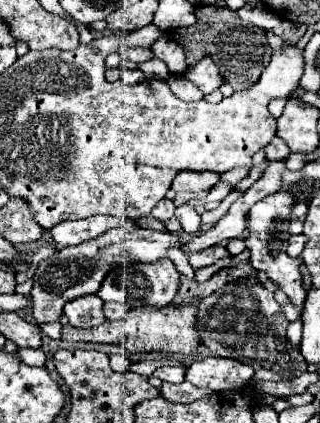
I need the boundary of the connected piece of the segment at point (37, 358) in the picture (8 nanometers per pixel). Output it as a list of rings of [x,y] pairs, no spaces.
[[[19,349],[17,351],[19,359],[27,365],[35,365],[35,367],[43,367],[45,365],[45,353],[41,349]]]

